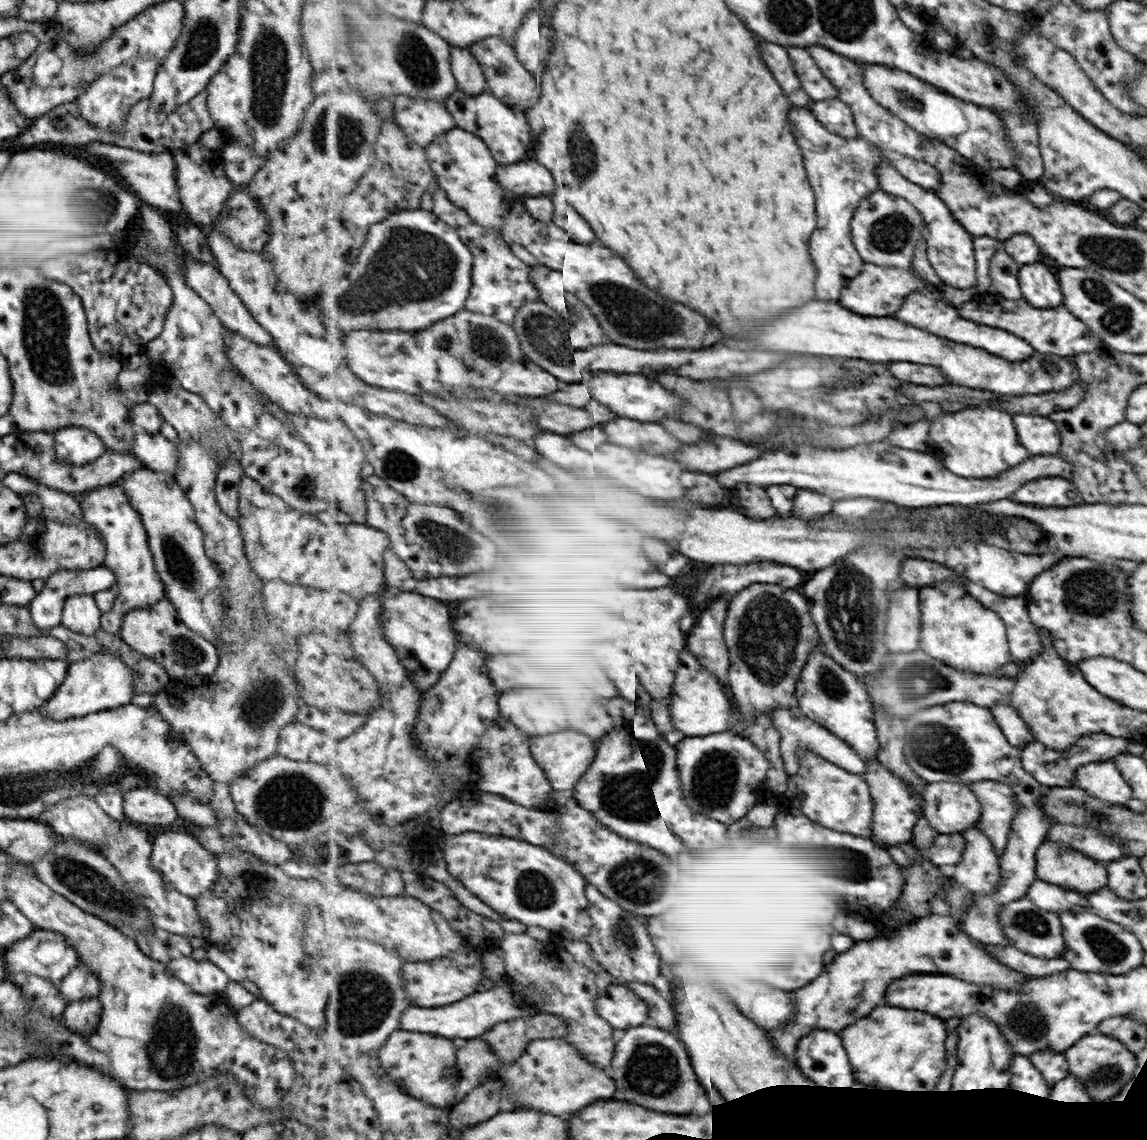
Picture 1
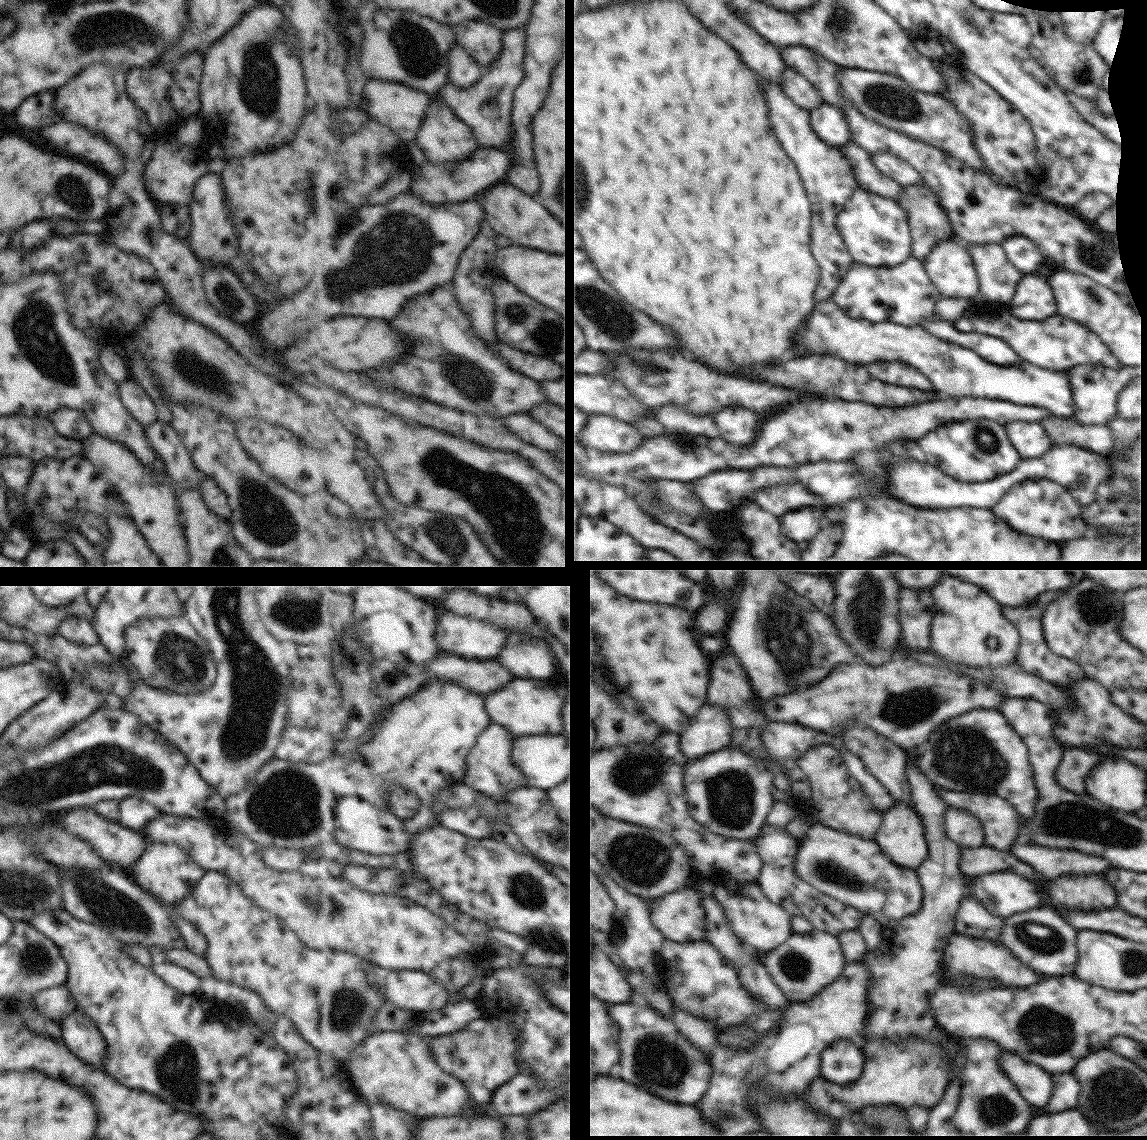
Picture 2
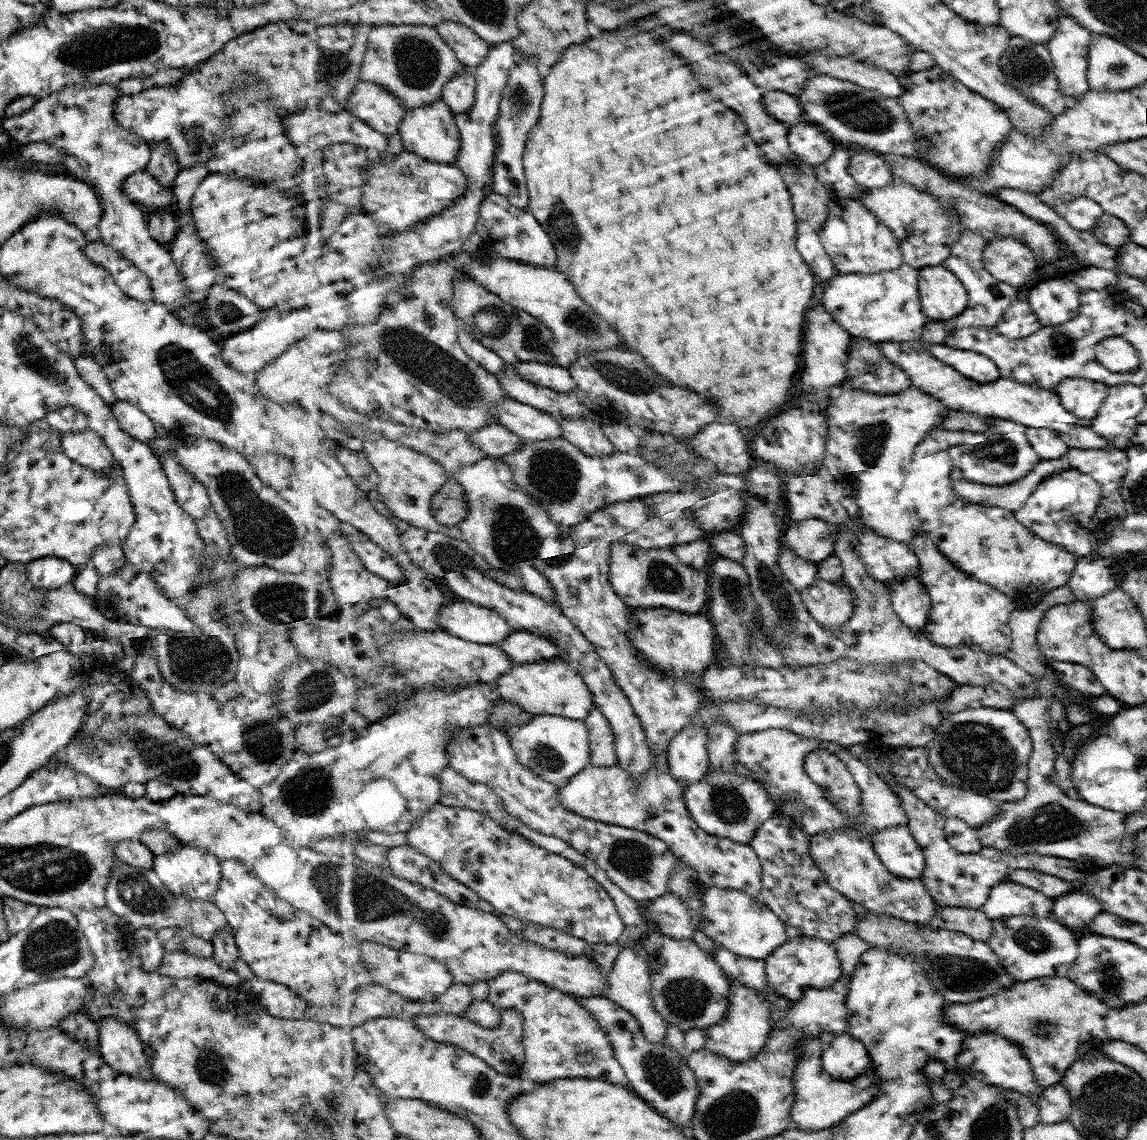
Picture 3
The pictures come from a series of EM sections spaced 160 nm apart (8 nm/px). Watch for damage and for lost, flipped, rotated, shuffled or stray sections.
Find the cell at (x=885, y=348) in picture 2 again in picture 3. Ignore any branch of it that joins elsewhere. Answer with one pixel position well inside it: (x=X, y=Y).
(x=1038, y=410)

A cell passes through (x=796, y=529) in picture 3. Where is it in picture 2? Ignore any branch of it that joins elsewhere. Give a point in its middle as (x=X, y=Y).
(x=802, y=526)

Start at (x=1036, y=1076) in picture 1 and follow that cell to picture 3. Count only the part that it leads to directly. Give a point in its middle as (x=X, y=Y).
(x=991, y=1057)

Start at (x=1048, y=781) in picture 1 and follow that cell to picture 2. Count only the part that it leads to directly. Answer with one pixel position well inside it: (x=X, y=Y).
(x=1075, y=764)

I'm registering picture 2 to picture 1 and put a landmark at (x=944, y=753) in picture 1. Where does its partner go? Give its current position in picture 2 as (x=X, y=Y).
(x=963, y=765)

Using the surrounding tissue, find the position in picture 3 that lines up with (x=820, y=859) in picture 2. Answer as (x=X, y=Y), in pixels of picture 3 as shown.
(x=822, y=859)

